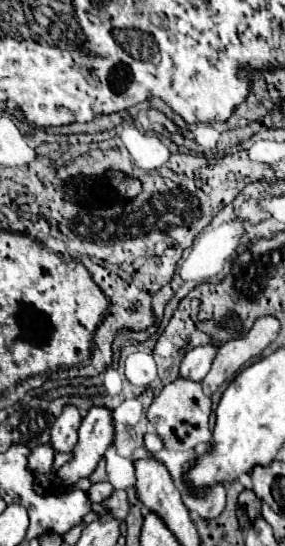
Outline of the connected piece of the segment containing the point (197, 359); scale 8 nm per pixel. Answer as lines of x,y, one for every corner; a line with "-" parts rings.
203,345
203,347
195,347
191,349
183,363
181,363
181,369
179,369
179,377
183,379
189,379
189,381
201,381
207,371
211,369
211,363
213,363
213,357
217,353
217,347
215,345

